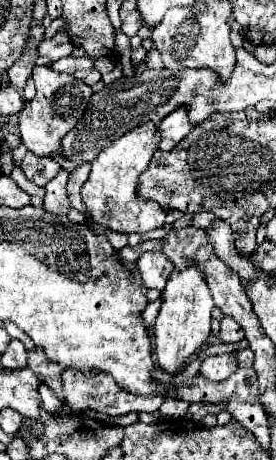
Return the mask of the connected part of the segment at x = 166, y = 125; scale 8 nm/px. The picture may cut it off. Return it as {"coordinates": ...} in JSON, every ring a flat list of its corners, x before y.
{"coordinates":[[180,106,174,112,170,112,160,122,158,130,162,132,162,140,160,140,158,148,160,150,172,150,180,140,184,140,194,130,194,124,188,118,188,108]]}

